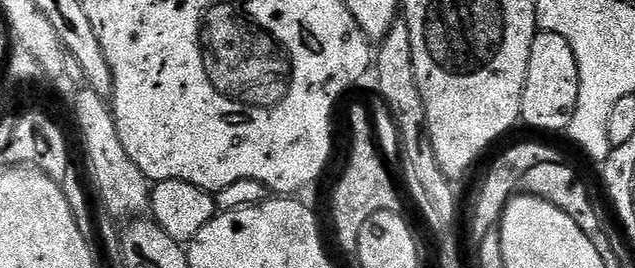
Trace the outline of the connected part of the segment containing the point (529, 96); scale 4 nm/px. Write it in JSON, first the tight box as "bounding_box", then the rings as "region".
{"bounding_box":[521,31,579,133],"region":[[[538,31],[537,37],[531,42],[531,58],[527,66],[527,82],[521,99],[521,120],[541,132],[564,133],[569,127],[571,118],[575,114],[575,106],[579,98],[579,70],[575,62],[575,54],[567,42],[554,32]]]}

